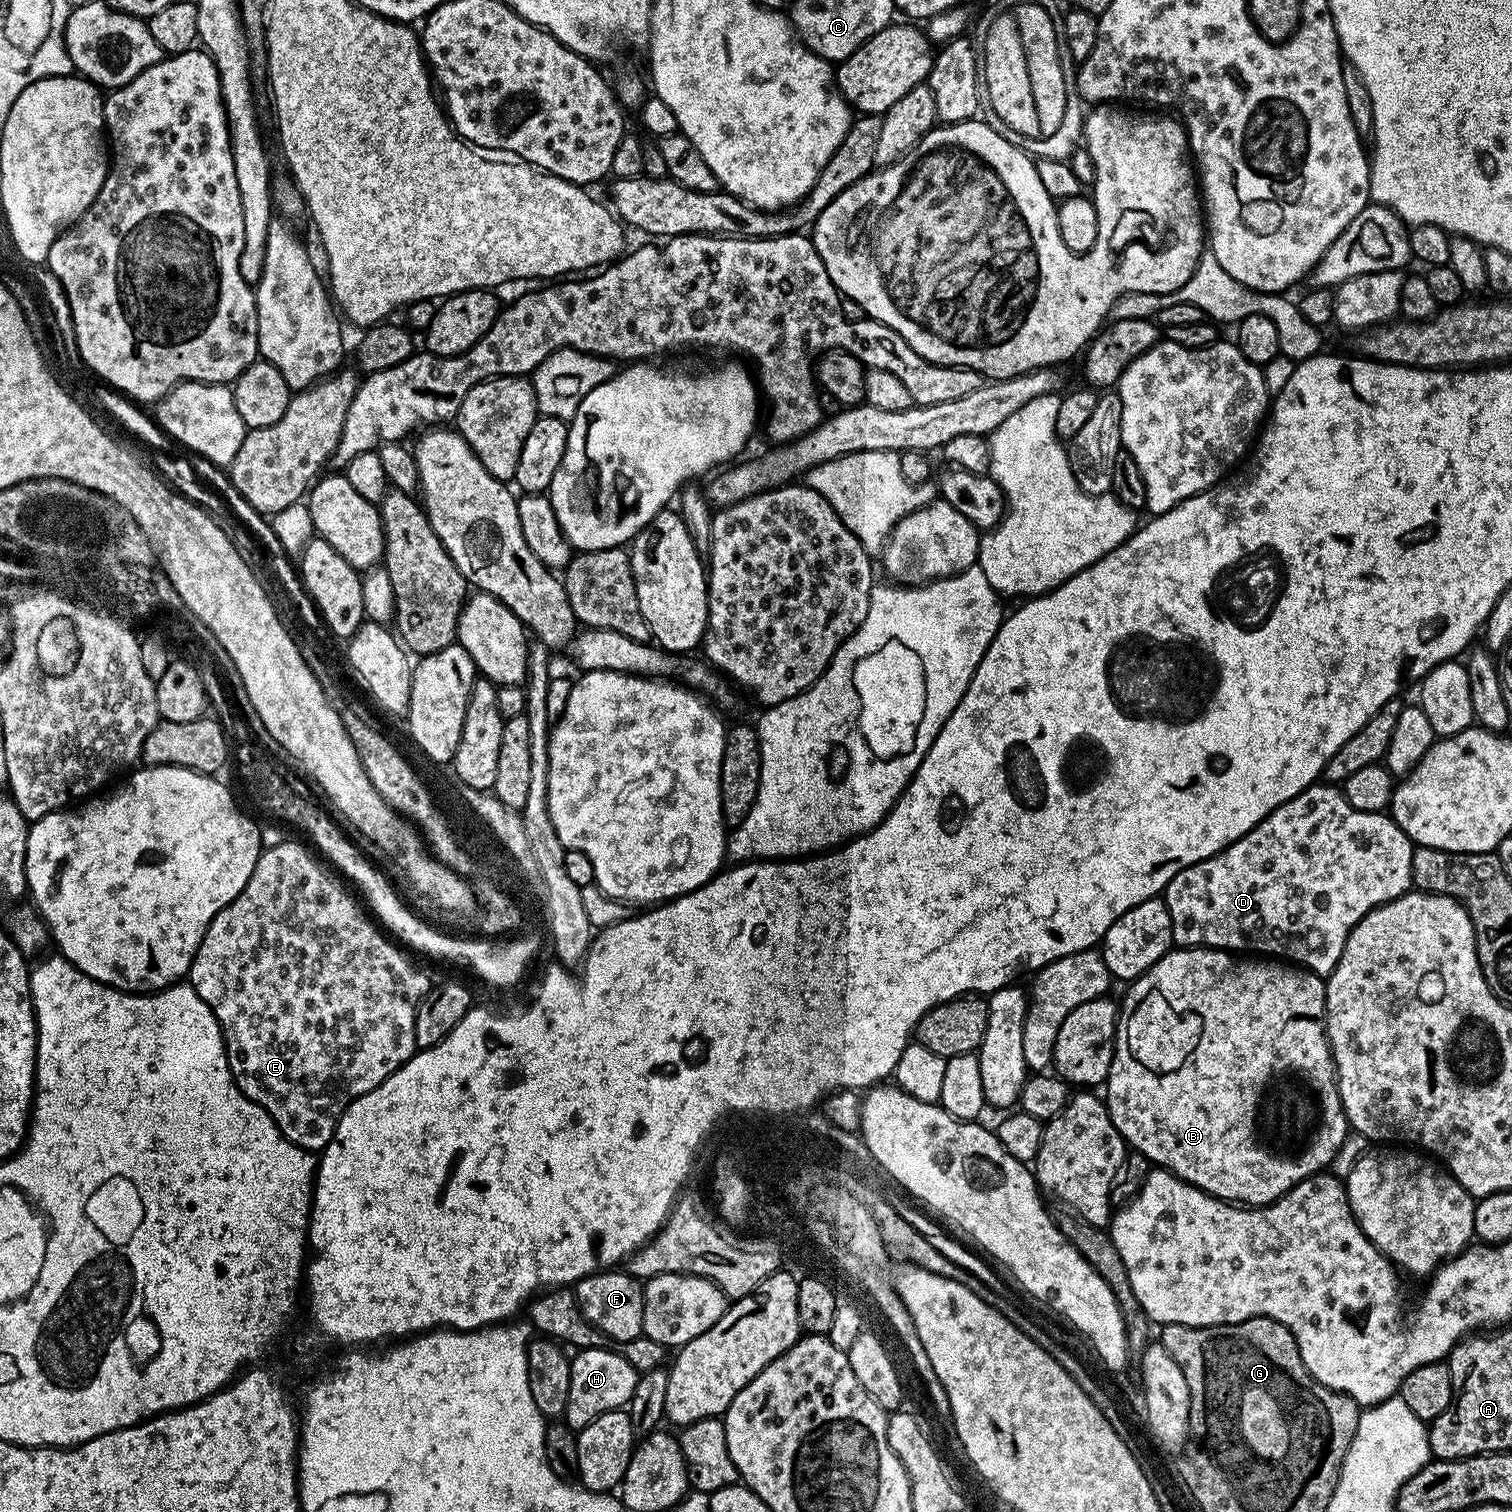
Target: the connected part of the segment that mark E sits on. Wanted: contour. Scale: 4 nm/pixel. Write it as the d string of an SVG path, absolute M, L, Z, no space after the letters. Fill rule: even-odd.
M286 838L280 845L263 849L259 854L261 856L257 858L256 864L251 865L252 873L238 898L231 900L210 922L187 979L198 998L202 998L206 1006L210 1006L210 1010L216 1015L216 1021L220 1023L232 1077L246 1094L246 1098L265 1108L280 1133L290 1142L309 1150L322 1150L330 1142L336 1123L340 1121L340 1116L350 1101L386 1082L390 1074L394 1074L409 1058L416 1055L418 1049L414 1038L414 1014L420 1005L420 999L428 992L430 981L414 961L408 960L409 953L381 931L377 921L370 918L362 907L361 901L355 895L352 897L339 884L341 881L298 841Z

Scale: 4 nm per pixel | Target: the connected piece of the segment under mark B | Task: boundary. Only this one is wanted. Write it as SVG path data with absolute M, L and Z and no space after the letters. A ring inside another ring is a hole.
M1177 947L1175 950L1168 951L1158 962L1154 962L1154 966L1150 966L1139 978L1127 985L1128 993L1124 996L1124 1004L1122 1000L1118 1008L1116 1043L1112 1053L1112 1065L1108 1071L1108 1079L1106 1081L1106 1089L1108 1088L1108 1096L1106 1095L1108 1113L1114 1122L1114 1126L1120 1131L1120 1135L1123 1136L1125 1145L1129 1149L1141 1152L1153 1165L1168 1169L1169 1172L1173 1172L1180 1180L1185 1180L1186 1183L1194 1185L1195 1188L1201 1188L1208 1195L1217 1196L1219 1200L1235 1202L1240 1206L1263 1206L1270 1204L1274 1200L1279 1200L1281 1196L1285 1196L1296 1184L1300 1184L1310 1176L1323 1173L1331 1165L1333 1158L1338 1154L1342 1142L1348 1137L1350 1131L1348 1119L1342 1106L1342 1098L1338 1094L1338 1086L1336 1085L1336 1067L1332 1061L1332 1047L1328 1045L1328 1030L1324 1027L1324 986L1325 981L1321 977L1317 976L1314 972L1308 971L1303 966L1293 966L1291 963L1281 962L1276 958L1245 958L1243 955L1233 955L1233 953L1227 950L1218 948Z

